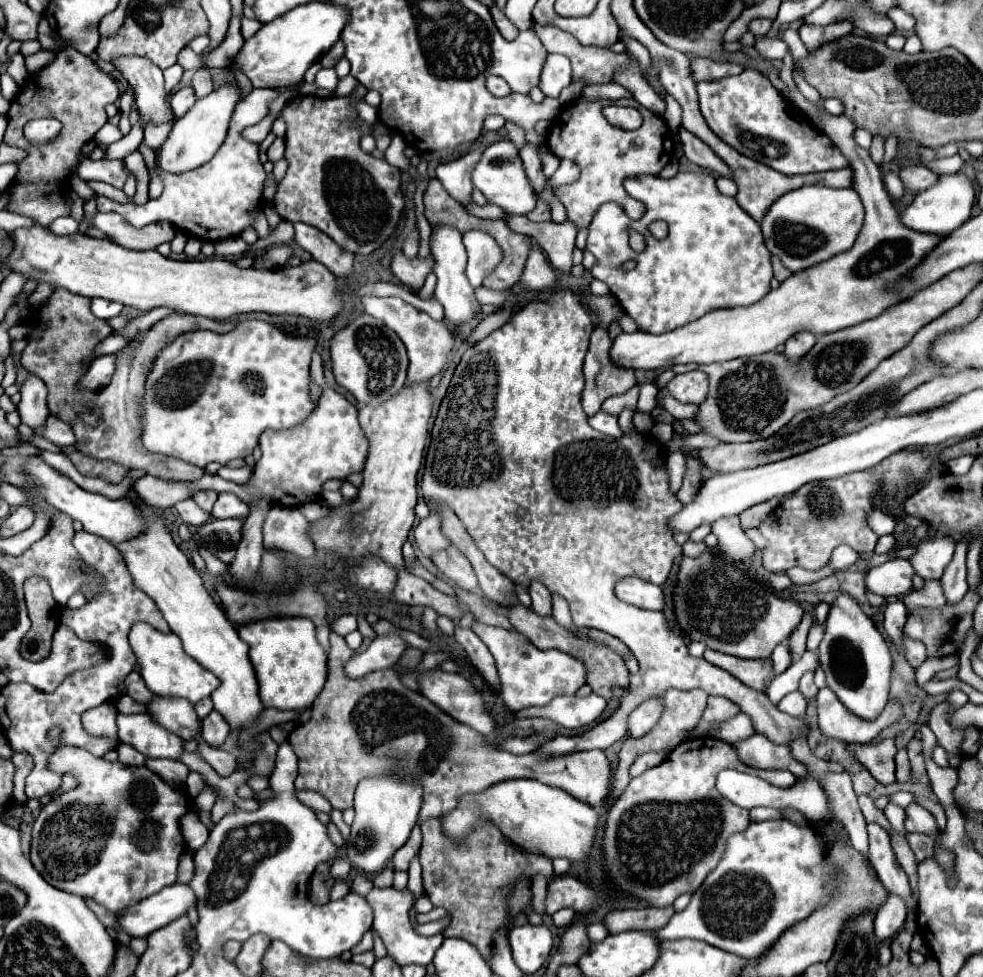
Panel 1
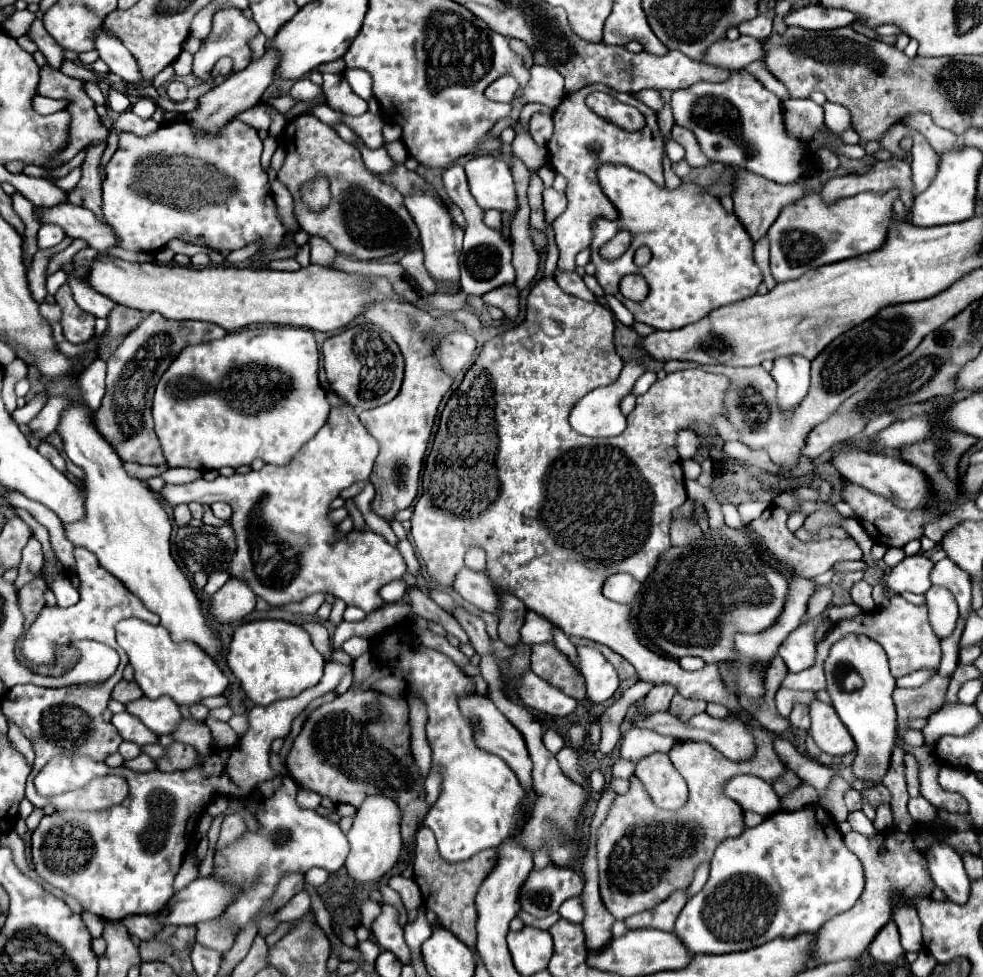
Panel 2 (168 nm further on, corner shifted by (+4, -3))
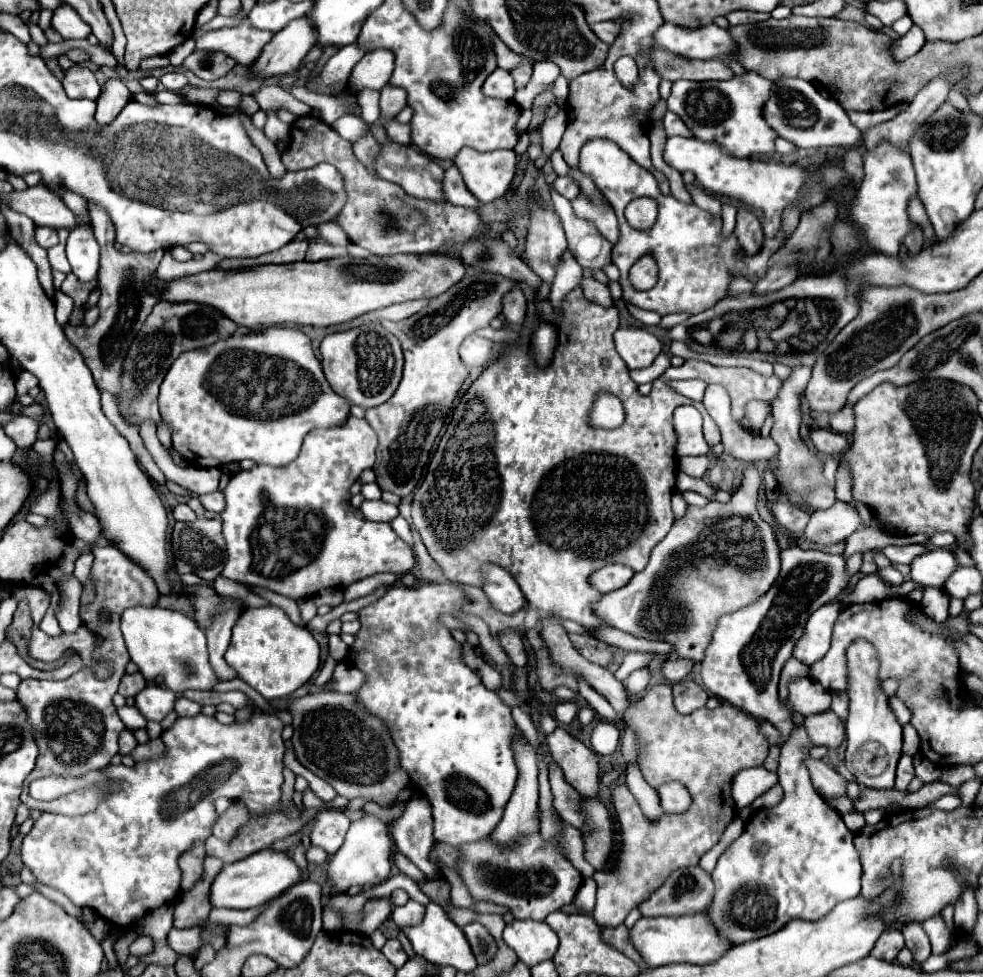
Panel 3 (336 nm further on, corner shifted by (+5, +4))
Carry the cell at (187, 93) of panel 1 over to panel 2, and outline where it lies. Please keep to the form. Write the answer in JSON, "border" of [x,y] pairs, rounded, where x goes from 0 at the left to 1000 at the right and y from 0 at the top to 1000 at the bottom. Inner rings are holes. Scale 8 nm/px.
{"border":[[[174,84],[170,88],[170,96],[176,104],[188,104],[190,102],[190,88],[184,84]]]}

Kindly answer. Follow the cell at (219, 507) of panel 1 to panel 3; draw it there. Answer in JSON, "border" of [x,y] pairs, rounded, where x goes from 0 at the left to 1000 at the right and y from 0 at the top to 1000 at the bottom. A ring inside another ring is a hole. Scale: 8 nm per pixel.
{"border":[[[218,503],[218,505],[212,505],[212,507],[203,507],[201,511],[203,511],[203,515],[208,517],[208,521],[218,523],[218,525],[226,525],[226,521],[230,519],[228,507],[226,507],[224,503]]]}

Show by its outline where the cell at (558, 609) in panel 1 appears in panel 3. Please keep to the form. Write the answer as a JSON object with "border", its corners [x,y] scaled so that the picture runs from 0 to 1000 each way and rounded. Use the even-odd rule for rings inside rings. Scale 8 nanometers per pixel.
{"border":[[[640,667],[627,687],[626,693],[631,697],[635,697],[643,687],[655,683],[663,675],[664,671],[661,668]]]}

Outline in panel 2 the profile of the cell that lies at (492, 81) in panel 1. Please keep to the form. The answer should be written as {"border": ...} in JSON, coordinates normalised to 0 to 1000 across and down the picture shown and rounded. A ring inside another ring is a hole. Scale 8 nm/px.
{"border":[[[512,78],[495,88],[493,98],[502,104],[522,104],[524,92],[526,92],[526,82],[522,78]]]}

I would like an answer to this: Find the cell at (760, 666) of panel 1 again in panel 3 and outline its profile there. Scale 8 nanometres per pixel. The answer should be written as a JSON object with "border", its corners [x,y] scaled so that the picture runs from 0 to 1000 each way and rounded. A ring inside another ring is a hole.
{"border":[[[804,675],[796,687],[796,695],[793,695],[793,713],[800,718],[802,713],[802,701],[806,695],[812,695],[812,693],[818,693],[822,689],[822,681],[814,679],[812,675]]]}

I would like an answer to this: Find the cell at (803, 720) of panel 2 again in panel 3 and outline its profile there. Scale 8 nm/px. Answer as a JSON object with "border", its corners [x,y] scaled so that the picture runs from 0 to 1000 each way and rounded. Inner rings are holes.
{"border":[[[814,742],[808,746],[804,758],[796,765],[791,795],[798,808],[798,816],[783,828],[771,828],[759,842],[757,853],[732,875],[724,894],[728,916],[720,926],[720,934],[732,955],[745,965],[759,965],[771,959],[789,955],[806,941],[830,943],[844,934],[855,922],[867,920],[875,914],[875,877],[869,867],[869,853],[861,849],[852,830],[844,828],[838,816],[826,806],[822,787],[816,781],[816,773],[824,767],[820,746]]]}

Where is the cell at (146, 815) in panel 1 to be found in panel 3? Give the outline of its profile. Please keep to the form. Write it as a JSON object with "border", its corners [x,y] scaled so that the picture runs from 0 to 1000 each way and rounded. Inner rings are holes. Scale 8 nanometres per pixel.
{"border":[[[269,728],[256,730],[256,734],[250,740],[236,740],[236,742],[226,742],[218,734],[210,734],[205,730],[201,730],[199,734],[181,734],[179,740],[165,750],[165,758],[169,763],[167,775],[153,777],[153,779],[142,779],[136,785],[112,783],[112,785],[108,785],[104,789],[90,791],[87,795],[81,795],[81,797],[63,797],[63,795],[57,795],[57,801],[75,801],[73,803],[75,810],[79,810],[79,808],[92,808],[92,806],[96,806],[96,801],[104,801],[104,797],[116,797],[116,799],[120,799],[120,808],[116,812],[110,812],[100,822],[100,826],[94,832],[81,834],[81,836],[67,836],[67,834],[57,834],[57,832],[43,832],[41,838],[35,842],[33,851],[24,857],[24,863],[22,863],[22,881],[24,881],[24,885],[28,885],[33,889],[33,894],[37,896],[37,900],[41,904],[63,912],[79,928],[92,928],[92,930],[96,930],[110,945],[114,945],[118,949],[130,949],[134,945],[140,945],[151,932],[155,932],[159,928],[165,928],[169,924],[175,924],[183,916],[181,912],[183,912],[185,892],[181,889],[181,879],[191,869],[195,869],[197,861],[210,861],[214,857],[216,844],[222,838],[222,832],[218,828],[218,820],[222,816],[230,816],[234,820],[242,820],[244,818],[252,826],[254,834],[262,834],[262,836],[273,834],[273,832],[287,832],[289,830],[289,824],[287,824],[287,801],[289,801],[289,797],[287,797],[287,787],[289,787],[287,775],[289,775],[291,765],[289,765],[289,758],[285,754],[287,746],[289,746],[289,740],[279,730],[269,730]]]}

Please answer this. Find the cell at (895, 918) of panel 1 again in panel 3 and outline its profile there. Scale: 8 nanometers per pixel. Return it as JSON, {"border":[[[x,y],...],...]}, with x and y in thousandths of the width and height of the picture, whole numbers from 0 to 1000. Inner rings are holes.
{"border":[[[899,955],[885,977],[889,977],[891,982],[897,982],[897,984],[909,984],[911,977],[918,973],[920,969],[920,959],[918,955]]]}

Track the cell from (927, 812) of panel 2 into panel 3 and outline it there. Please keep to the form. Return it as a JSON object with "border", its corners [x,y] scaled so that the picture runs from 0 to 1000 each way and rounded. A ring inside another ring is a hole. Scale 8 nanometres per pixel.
{"border":[[[960,814],[954,820],[950,820],[948,824],[954,826],[954,828],[960,828],[960,830],[970,830],[970,828],[975,828],[979,824],[979,818],[975,818],[973,814]]]}

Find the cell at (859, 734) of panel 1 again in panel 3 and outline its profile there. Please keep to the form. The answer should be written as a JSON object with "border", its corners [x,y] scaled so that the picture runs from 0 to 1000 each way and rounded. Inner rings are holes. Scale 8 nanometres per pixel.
{"border":[[[848,728],[834,730],[834,732],[822,732],[818,736],[818,744],[822,748],[824,765],[838,763],[838,765],[850,767],[859,758],[859,740]]]}

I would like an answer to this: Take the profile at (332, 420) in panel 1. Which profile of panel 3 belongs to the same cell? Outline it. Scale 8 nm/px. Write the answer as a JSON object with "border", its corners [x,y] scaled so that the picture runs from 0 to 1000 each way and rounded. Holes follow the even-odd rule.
{"border":[[[354,427],[352,435],[340,439],[319,439],[311,445],[305,466],[291,478],[279,480],[273,476],[260,476],[254,482],[236,486],[228,503],[230,521],[224,526],[226,548],[230,554],[232,574],[228,589],[232,593],[271,601],[279,607],[295,613],[317,611],[323,603],[352,603],[354,599],[397,584],[409,589],[419,582],[421,566],[395,535],[380,535],[368,529],[356,517],[356,498],[370,480],[376,480],[383,470],[383,443],[372,429]]]}

